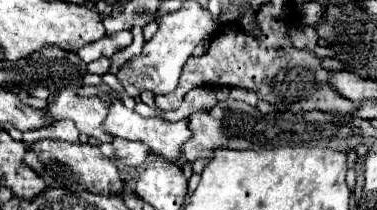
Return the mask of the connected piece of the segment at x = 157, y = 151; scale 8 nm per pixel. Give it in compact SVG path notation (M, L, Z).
M115 96L111 98L111 106L109 106L109 114L103 122L103 130L109 132L111 136L119 136L119 138L125 138L125 140L137 140L137 142L143 142L151 148L151 154L153 156L161 156L169 162L179 162L181 156L179 156L179 148L181 144L185 144L189 138L191 138L191 130L187 128L187 120L179 120L179 122L167 122L163 118L145 118L145 116L139 116L135 110L127 110L123 106L121 100L117 100Z

